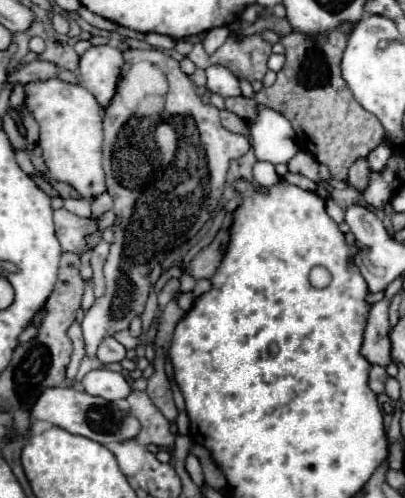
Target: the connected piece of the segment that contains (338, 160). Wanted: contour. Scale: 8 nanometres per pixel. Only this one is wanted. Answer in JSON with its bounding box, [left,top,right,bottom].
[226,30,386,180]

